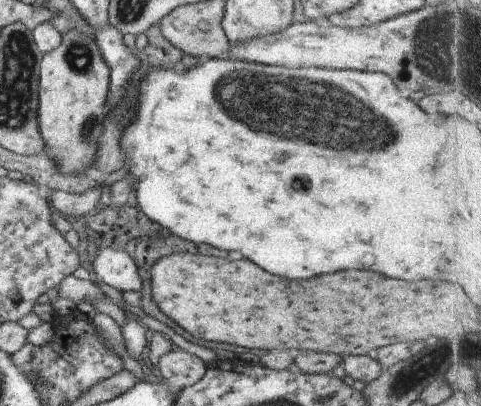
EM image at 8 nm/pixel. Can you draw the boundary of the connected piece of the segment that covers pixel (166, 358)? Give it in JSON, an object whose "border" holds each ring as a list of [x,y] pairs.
{"border":[[[178,347],[162,355],[156,366],[163,381],[173,390],[193,385],[207,368],[198,357]]]}

